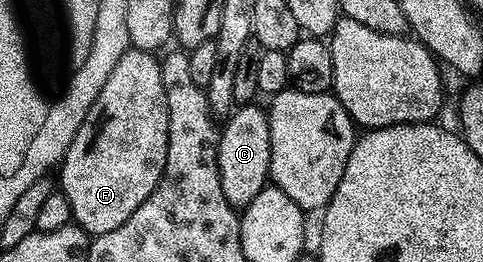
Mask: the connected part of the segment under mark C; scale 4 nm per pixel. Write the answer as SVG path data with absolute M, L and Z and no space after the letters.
M253 103L250 105L239 106L228 118L229 121L221 128L217 140L217 165L220 171L220 182L222 183L223 194L233 205L233 208L242 209L251 202L254 197L262 190L269 180L269 161L270 161L270 131L268 115L263 106Z

